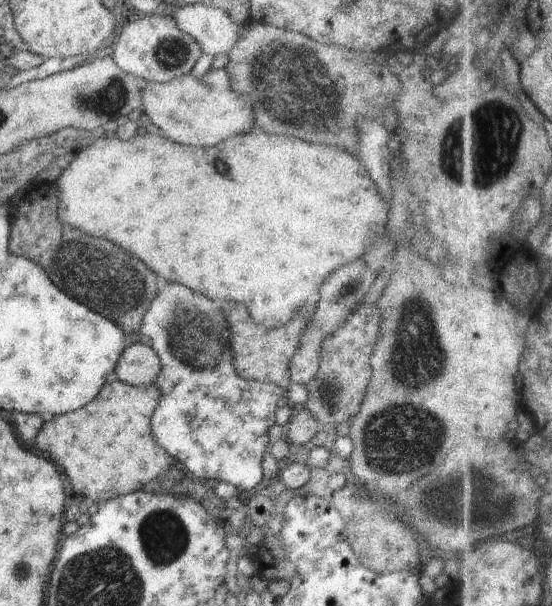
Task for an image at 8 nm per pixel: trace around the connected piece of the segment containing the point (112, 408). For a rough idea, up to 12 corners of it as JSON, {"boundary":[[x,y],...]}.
{"boundary":[[111,378],[34,445],[78,497],[142,490],[176,463],[155,385]]}

